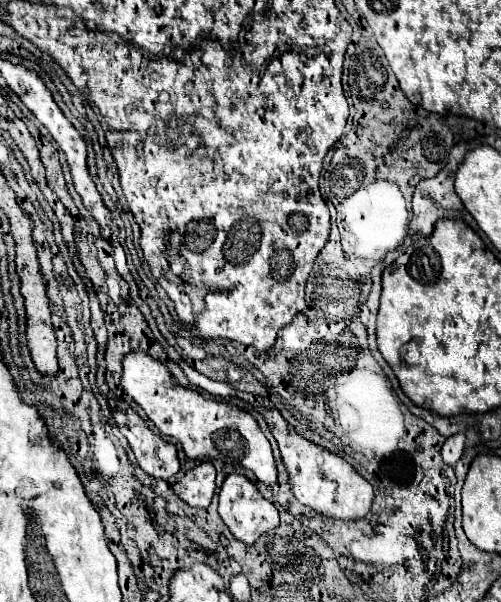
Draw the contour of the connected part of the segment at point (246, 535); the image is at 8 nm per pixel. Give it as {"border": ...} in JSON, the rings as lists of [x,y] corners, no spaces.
{"border":[[[230,474],[226,476],[222,488],[220,488],[220,506],[218,506],[220,518],[230,528],[230,532],[244,544],[254,544],[262,534],[268,530],[274,530],[278,526],[278,510],[272,502],[268,502],[258,488],[242,474]]]}

